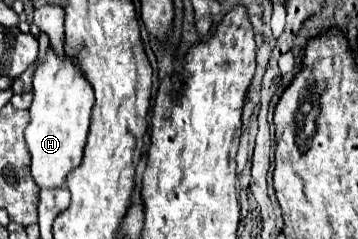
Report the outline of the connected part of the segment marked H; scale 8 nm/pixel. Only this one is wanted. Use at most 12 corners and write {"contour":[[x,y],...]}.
{"contour":[[70,58],[34,74],[26,146],[40,188],[80,166],[94,92]]}

